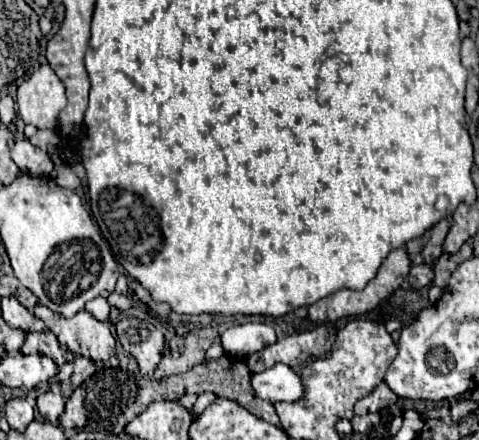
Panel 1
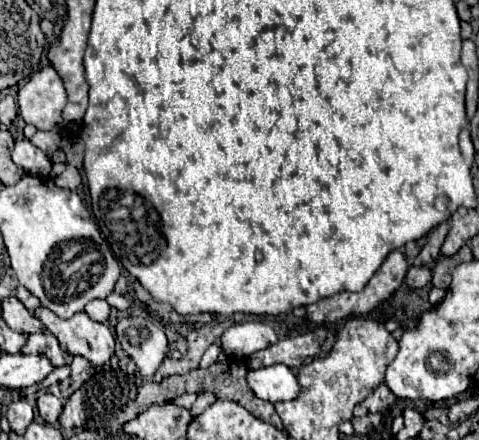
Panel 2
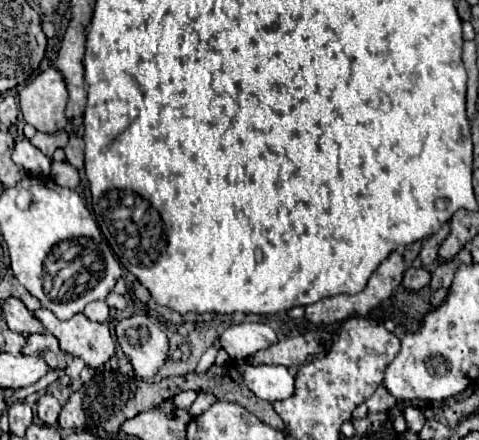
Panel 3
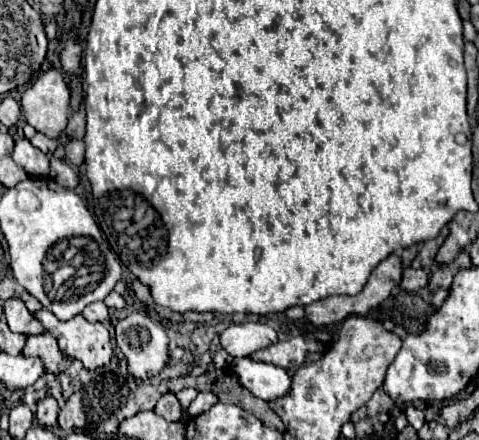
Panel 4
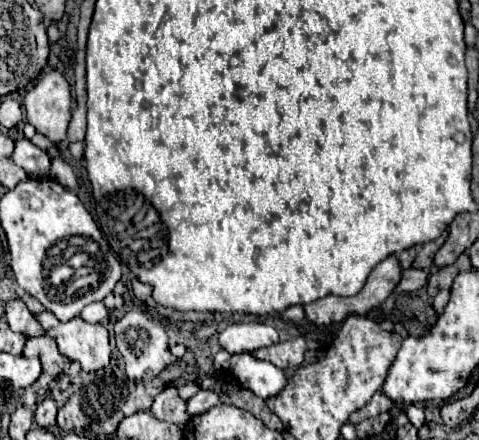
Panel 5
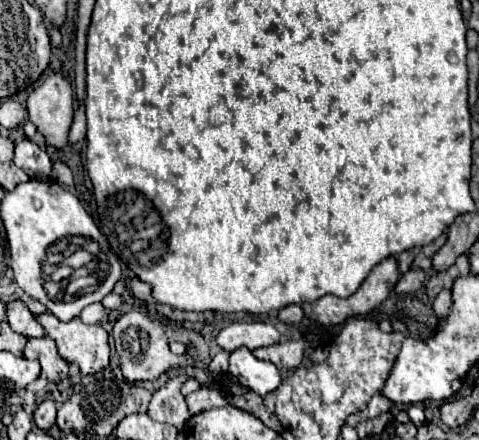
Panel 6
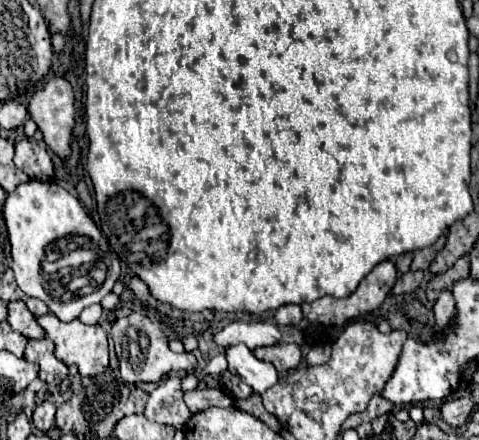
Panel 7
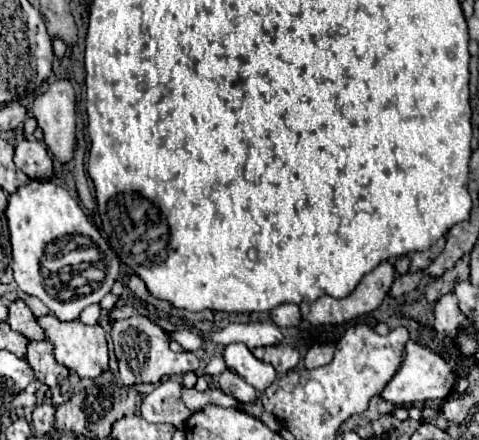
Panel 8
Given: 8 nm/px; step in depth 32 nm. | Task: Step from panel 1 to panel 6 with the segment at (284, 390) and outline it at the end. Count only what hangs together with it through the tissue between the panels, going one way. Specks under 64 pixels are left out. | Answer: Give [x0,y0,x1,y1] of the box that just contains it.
[228,348,282,396]

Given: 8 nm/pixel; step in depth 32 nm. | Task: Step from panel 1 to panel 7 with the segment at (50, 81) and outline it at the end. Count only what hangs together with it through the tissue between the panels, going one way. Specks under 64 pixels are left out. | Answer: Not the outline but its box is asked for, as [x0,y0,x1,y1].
[28,76,76,158]

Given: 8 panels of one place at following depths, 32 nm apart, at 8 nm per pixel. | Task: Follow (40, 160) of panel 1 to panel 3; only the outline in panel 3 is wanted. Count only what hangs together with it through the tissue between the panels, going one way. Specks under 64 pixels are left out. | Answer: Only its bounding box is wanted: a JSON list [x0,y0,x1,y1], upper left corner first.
[12,138,50,178]

